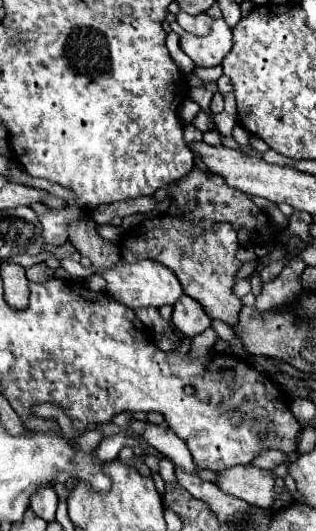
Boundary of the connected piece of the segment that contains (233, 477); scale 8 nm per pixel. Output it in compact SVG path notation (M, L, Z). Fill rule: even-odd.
M237 465L217 473L217 487L227 493L235 495L249 505L271 509L275 501L275 481L271 471L253 467L253 465Z

